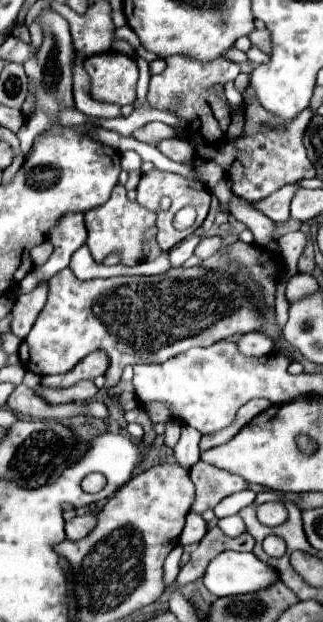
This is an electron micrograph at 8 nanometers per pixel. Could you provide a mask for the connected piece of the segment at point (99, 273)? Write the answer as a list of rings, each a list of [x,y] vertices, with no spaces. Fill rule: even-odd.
[[[87,245],[80,248],[80,255],[73,255],[70,260],[70,269],[79,280],[91,280],[91,278],[107,278],[107,276],[127,276],[127,274],[161,274],[161,266],[151,268],[149,262],[141,262],[137,266],[105,266],[95,264]]]

